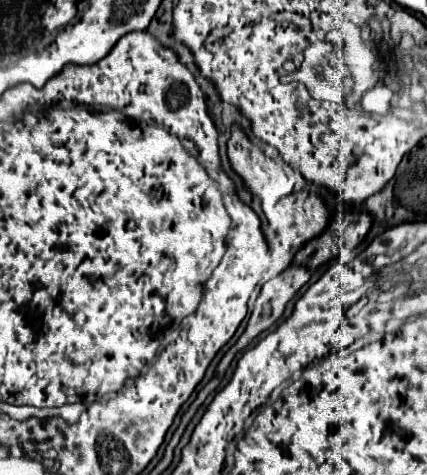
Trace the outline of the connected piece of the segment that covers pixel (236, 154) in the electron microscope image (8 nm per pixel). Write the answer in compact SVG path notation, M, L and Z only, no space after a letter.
M232 125L228 159L232 169L244 179L246 189L262 199L262 205L272 205L292 191L282 163L266 157L238 125Z

